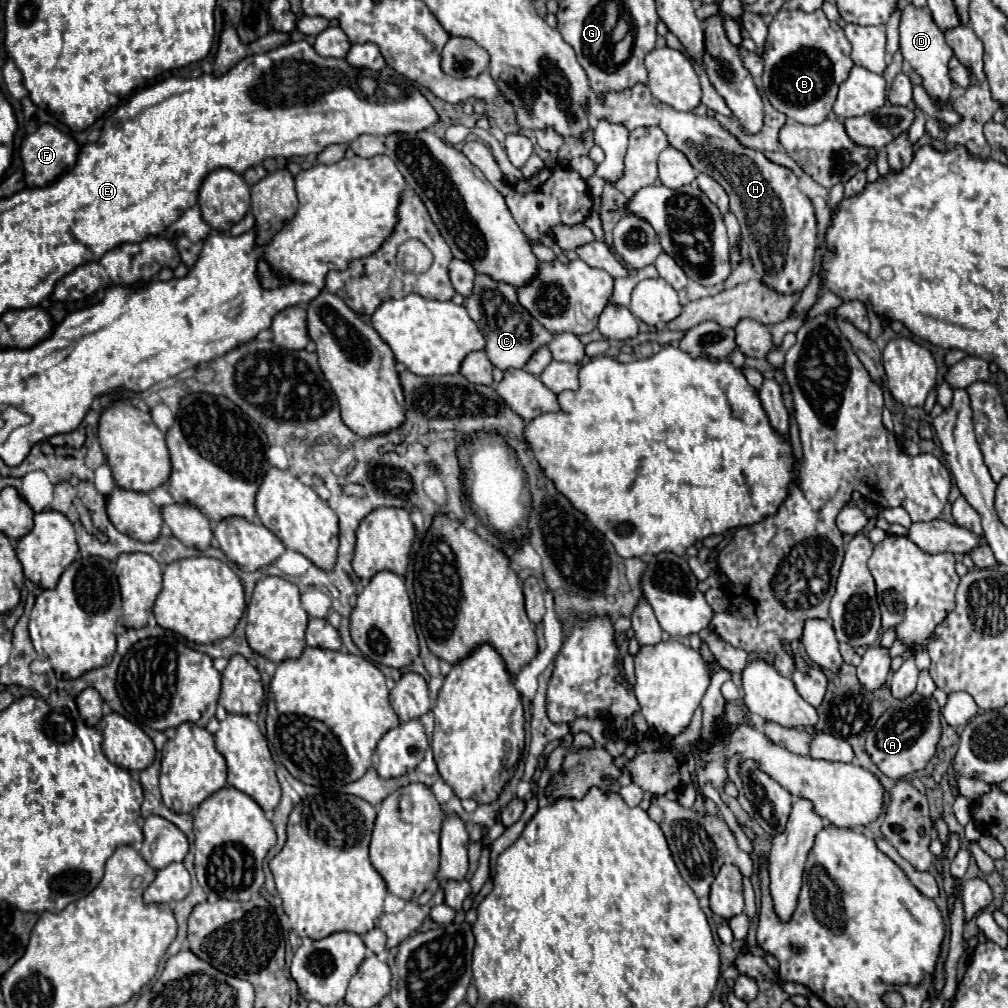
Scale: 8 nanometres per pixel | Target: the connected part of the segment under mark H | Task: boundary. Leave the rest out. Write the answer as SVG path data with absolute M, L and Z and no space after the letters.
M646 84L608 94L604 102L592 96L588 112L594 118L622 122L628 130L638 126L660 126L670 146L680 150L694 170L712 176L730 196L730 212L742 226L742 242L762 284L780 294L800 294L812 278L816 252L816 216L808 196L798 188L798 178L790 168L770 162L760 150L746 148L716 118L678 112L658 102Z

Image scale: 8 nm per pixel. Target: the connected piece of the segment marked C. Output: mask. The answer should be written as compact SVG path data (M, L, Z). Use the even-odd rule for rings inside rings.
M476 274L474 278L474 290L472 294L464 300L464 306L470 314L472 320L480 326L486 338L486 348L484 352L488 354L490 362L498 366L500 370L506 368L524 368L530 356L540 348L546 346L552 340L552 334L546 332L518 302L516 298L516 288L510 284L500 284L492 280L490 276ZM478 308L482 308L482 318L478 318Z

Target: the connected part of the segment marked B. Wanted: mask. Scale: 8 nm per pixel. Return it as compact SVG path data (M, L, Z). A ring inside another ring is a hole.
M780 10L774 22L768 26L768 38L764 46L764 74L762 88L770 104L786 114L786 118L800 124L820 124L832 110L838 94L838 86L852 68L850 42L844 30L826 18L822 10L794 18L792 12ZM800 52L822 52L822 58L806 58L802 64ZM790 62L790 64L780 64Z

